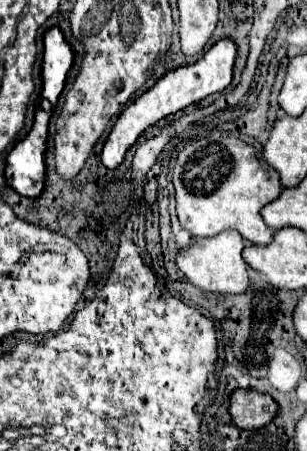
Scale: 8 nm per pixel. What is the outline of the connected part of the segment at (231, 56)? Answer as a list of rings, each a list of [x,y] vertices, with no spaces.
[[[221,37],[209,51],[205,51],[195,63],[189,63],[189,65],[181,65],[181,67],[175,67],[171,71],[167,71],[147,93],[141,93],[133,105],[129,105],[117,119],[115,127],[111,129],[107,141],[105,141],[105,147],[103,147],[103,153],[101,153],[101,159],[103,159],[103,165],[109,167],[109,169],[115,169],[121,165],[123,157],[125,157],[125,151],[137,141],[137,137],[151,125],[155,125],[159,119],[179,111],[179,109],[185,109],[187,105],[191,103],[197,103],[201,101],[203,97],[211,95],[211,93],[219,93],[223,91],[229,83],[231,83],[231,77],[233,77],[233,65],[235,65],[235,57],[237,57],[237,43],[231,39],[231,37]]]

